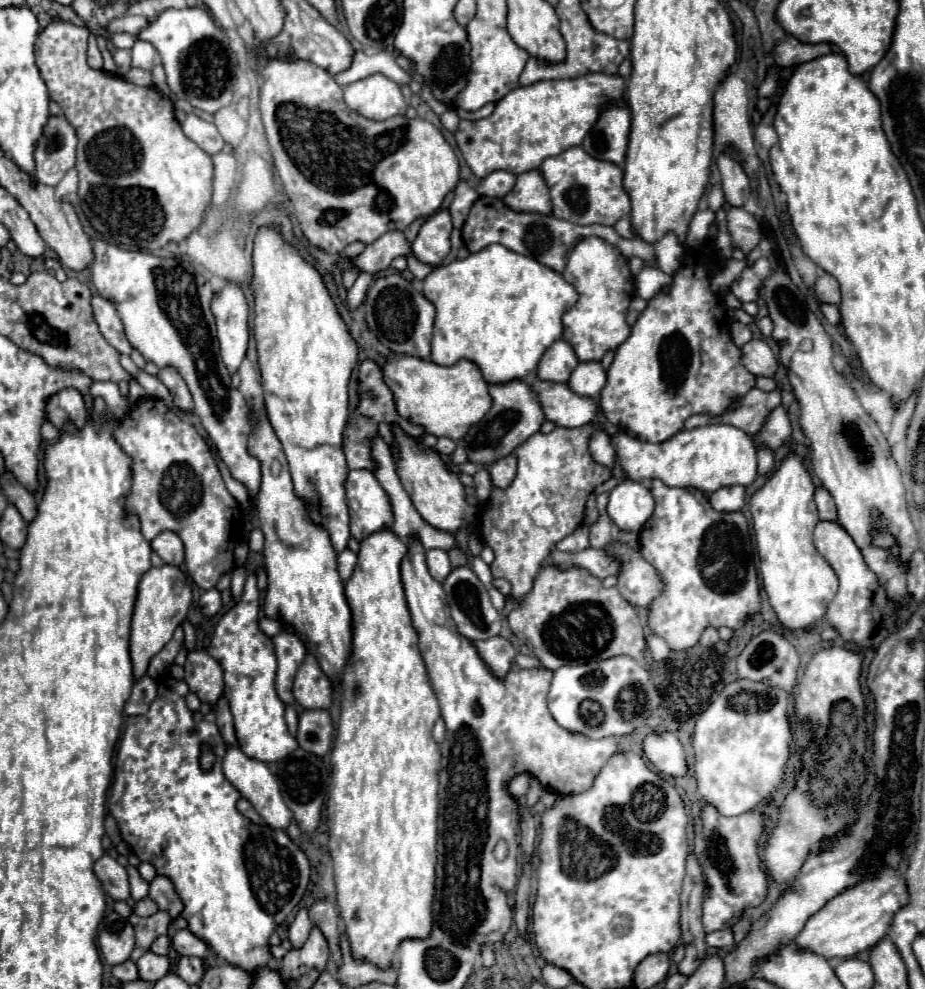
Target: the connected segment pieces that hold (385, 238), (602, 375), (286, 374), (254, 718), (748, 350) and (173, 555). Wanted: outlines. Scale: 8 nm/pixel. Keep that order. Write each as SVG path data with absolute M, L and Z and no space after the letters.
M389 230L383 234L379 240L369 244L359 258L353 258L355 266L359 266L361 272L371 272L379 274L389 268L389 264L397 256L409 256L411 254L411 244L407 242L405 234L401 230Z
M581 362L567 380L567 386L585 398L597 398L607 382L607 372L599 362Z
M261 226L253 240L253 278L251 290L255 296L253 334L257 344L257 362L261 370L261 386L269 420L277 438L283 444L289 470L297 494L309 502L311 518L329 530L333 548L343 552L349 540L349 512L345 500L345 480L349 474L343 454L343 430L349 418L349 380L357 366L357 342L349 334L323 276L311 266L299 250L285 242L279 230Z
M253 572L247 576L241 602L225 612L215 626L207 652L221 664L225 672L225 698L235 718L239 748L249 758L265 764L283 760L287 754L291 754L297 748L297 740L289 734L285 722L285 704L275 692L275 646L271 638L259 630L259 590Z
M749 340L741 348L741 360L743 366L753 374L753 376L769 376L773 378L777 372L777 358L763 340Z
M161 532L159 536L155 536L151 540L151 548L159 554L159 558L165 564L181 566L181 562L185 560L183 542L181 542L181 538L175 532Z

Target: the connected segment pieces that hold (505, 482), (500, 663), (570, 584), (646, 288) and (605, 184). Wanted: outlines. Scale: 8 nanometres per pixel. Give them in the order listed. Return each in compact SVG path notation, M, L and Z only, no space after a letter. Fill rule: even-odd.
M509 454L509 456L497 460L497 462L493 462L489 466L491 482L497 488L507 488L513 482L515 472L517 472L517 458L515 458L515 454Z
M501 636L487 638L487 640L471 640L471 644L479 652L481 660L487 664L491 674L497 678L505 678L505 674L511 668L511 662L517 654L513 644Z
M545 564L533 590L511 614L511 630L549 670L565 664L585 664L627 654L643 660L645 634L635 608L615 588L603 588L587 570L559 570Z
M645 266L637 276L635 276L635 288L637 294L645 300L651 300L659 292L667 292L673 284L673 278L669 274L663 274L659 268Z
M573 146L559 156L545 158L539 172L549 186L553 216L573 224L613 226L619 218L629 216L631 200L623 190L623 170L611 162L591 158L581 146Z

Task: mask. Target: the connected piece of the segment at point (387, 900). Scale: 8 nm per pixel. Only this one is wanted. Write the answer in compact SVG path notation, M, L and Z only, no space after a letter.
M391 530L375 532L361 542L357 568L345 582L345 596L353 616L353 638L351 656L341 677L343 696L326 802L336 903L344 919L351 954L357 960L369 960L381 970L391 966L393 954L403 940L429 938L437 864L437 774L441 770L441 752L431 736L431 728L439 718L439 702L431 688L403 594L399 564L405 554L407 546Z

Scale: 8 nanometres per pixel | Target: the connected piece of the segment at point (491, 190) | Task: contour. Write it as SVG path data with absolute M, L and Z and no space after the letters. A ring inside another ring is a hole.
M495 170L491 172L487 178L483 178L477 186L477 192L481 196L495 196L495 198L503 198L513 186L515 186L517 176L505 170Z

